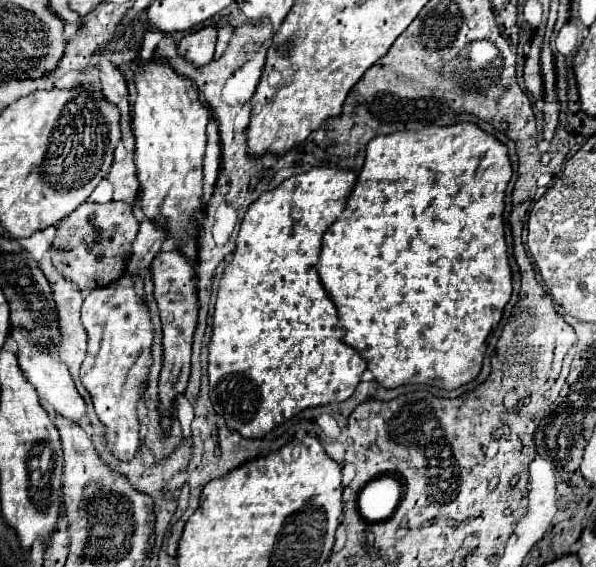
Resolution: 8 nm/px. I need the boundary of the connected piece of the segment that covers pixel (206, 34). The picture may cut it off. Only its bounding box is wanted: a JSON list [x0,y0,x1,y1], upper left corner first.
[178,26,218,66]

